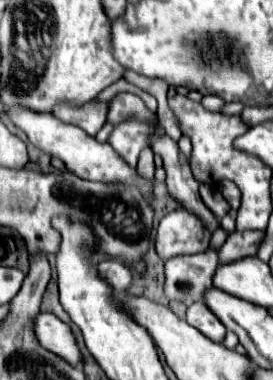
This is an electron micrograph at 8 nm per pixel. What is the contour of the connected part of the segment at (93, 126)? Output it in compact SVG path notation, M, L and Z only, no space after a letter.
M90 101L76 109L68 107L68 105L56 105L56 109L54 109L54 117L58 117L64 123L84 129L92 137L104 125L106 113L108 113L108 103L98 103L98 101Z

